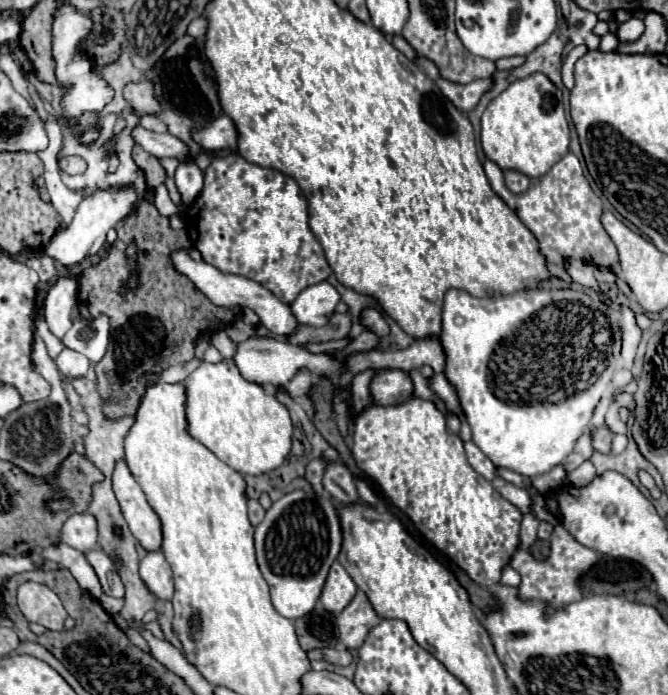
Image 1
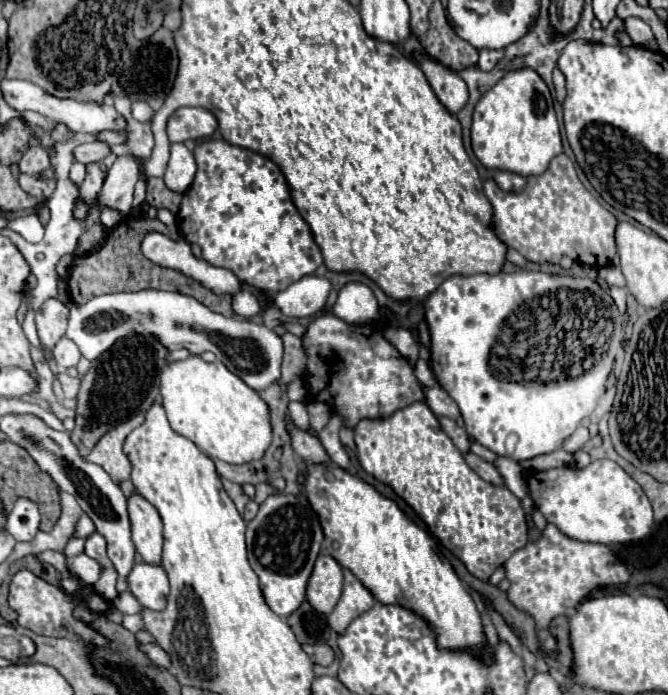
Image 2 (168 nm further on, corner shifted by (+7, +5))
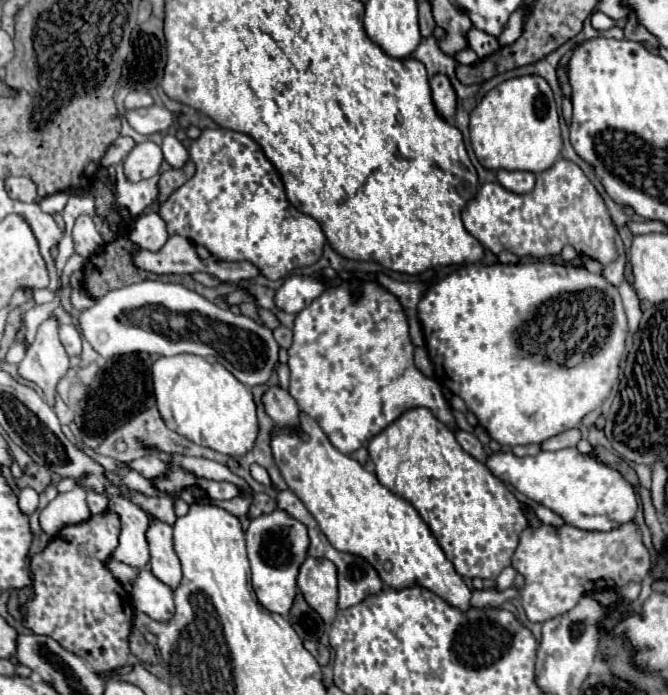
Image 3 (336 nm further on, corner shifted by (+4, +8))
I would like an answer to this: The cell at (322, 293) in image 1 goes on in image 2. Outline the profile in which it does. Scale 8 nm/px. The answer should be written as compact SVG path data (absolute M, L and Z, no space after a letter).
M306 275L288 289L280 291L274 299L276 307L286 317L312 317L322 311L330 293L330 281L318 275Z

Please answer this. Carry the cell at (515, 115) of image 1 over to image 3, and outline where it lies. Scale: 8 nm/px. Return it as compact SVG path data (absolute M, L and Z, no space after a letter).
M537 74L501 82L489 90L471 112L471 146L479 162L489 170L543 172L561 156L563 140L553 92Z

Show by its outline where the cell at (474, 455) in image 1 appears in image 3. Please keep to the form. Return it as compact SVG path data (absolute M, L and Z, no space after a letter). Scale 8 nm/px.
M343 282L337 288L327 288L327 292L315 298L303 312L295 316L293 346L289 348L289 394L297 400L301 412L319 422L323 432L327 432L331 444L347 454L367 444L369 438L387 428L405 410L417 406L429 408L437 420L441 420L449 430L455 432L457 422L443 396L441 386L415 368L413 350L415 348L409 338L407 316L391 292L387 292L377 282L363 282L361 296L357 302L353 302L349 286L347 282Z

